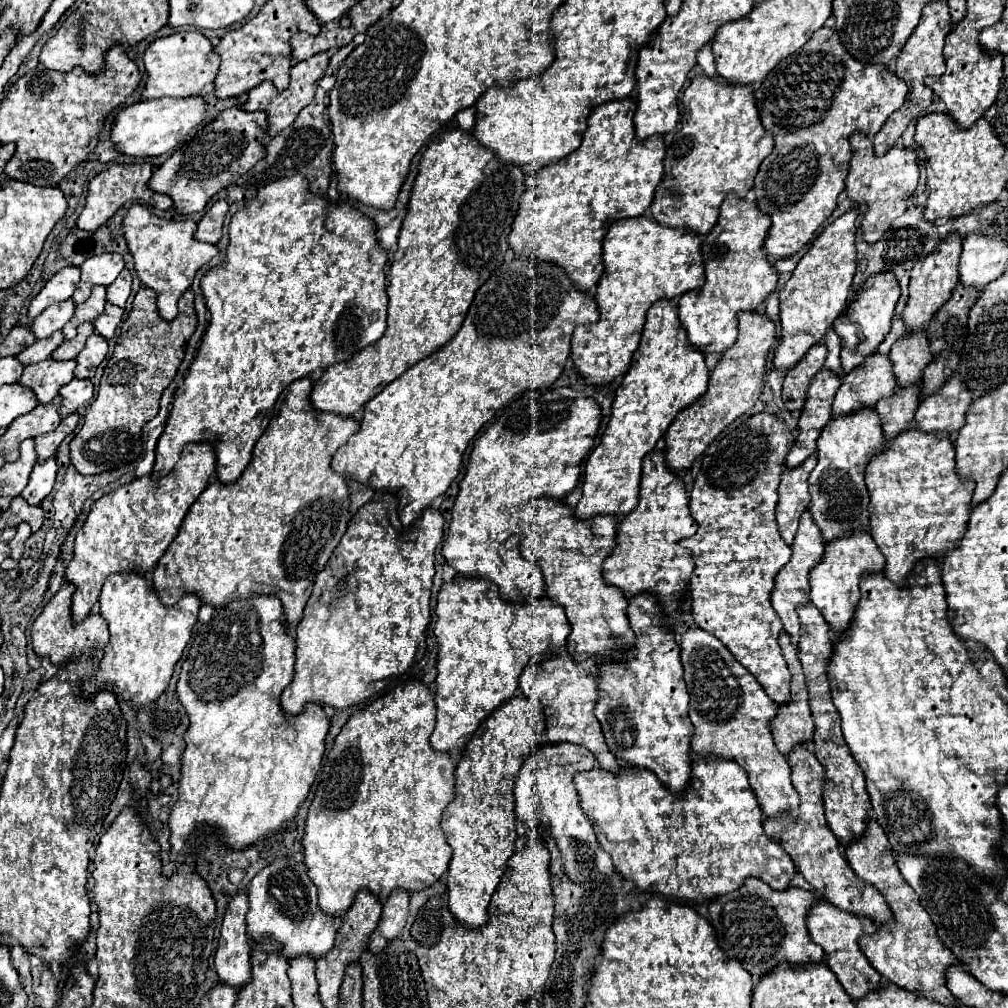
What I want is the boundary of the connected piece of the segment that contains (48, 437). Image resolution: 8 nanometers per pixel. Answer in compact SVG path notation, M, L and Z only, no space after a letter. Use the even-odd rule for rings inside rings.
M72 413L68 415L66 419L60 421L60 425L46 433L46 435L38 435L34 441L36 441L36 453L38 453L38 461L46 461L48 457L54 457L56 455L56 449L58 445L76 429L78 425L78 413Z

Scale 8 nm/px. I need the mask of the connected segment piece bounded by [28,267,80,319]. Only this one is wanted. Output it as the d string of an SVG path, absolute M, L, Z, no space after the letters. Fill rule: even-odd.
M66 267L62 271L58 271L46 285L44 289L32 299L30 307L28 307L28 317L34 319L36 315L40 315L48 305L52 303L62 303L68 301L76 289L80 281L80 269L78 267Z

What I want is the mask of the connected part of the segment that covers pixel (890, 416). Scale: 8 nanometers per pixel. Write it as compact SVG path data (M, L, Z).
M922 383L910 385L910 389L898 389L894 395L876 403L886 439L894 439L898 433L906 431L910 423L914 423L914 413L920 405L920 391Z

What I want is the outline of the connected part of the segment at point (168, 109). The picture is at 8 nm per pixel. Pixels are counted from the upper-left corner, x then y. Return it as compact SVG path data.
M188 97L188 99L150 99L150 101L138 101L134 105L122 107L116 117L114 125L110 129L110 141L114 143L114 149L128 157L156 157L172 151L182 137L186 137L192 129L202 125L206 113L206 99L204 97Z

